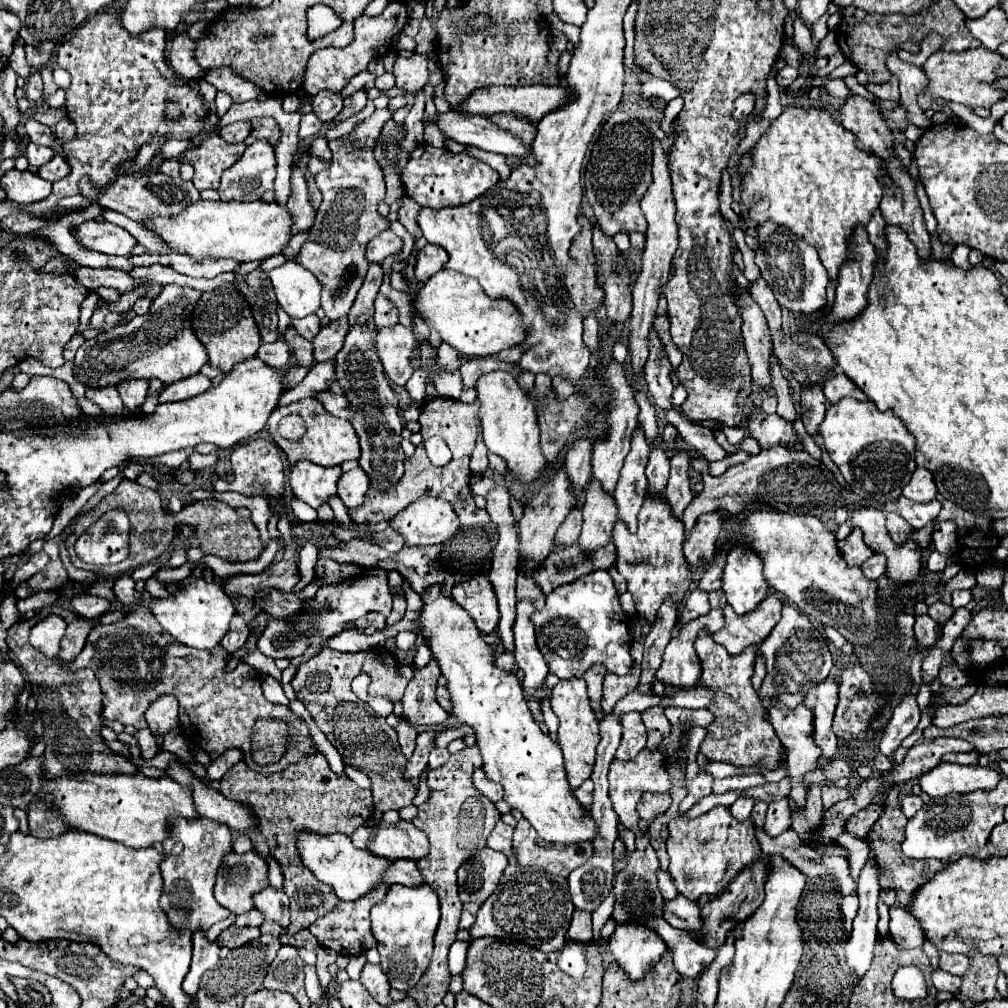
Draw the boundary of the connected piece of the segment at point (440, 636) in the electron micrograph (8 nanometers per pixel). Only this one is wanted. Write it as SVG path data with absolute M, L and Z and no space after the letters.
M442 585L428 587L422 595L422 603L424 605L422 605L422 613L418 619L420 637L428 645L432 657L438 661L440 673L446 677L446 689L452 701L452 715L458 719L458 723L474 729L476 747L480 749L480 755L484 759L482 771L486 773L486 777L492 781L500 781L500 785L504 787L504 801L512 809L518 809L544 841L570 845L570 843L594 839L594 819L574 799L568 787L564 761L562 761L562 749L558 747L556 741L552 741L546 733L542 733L536 721L532 719L532 713L524 701L518 677L504 669L496 669L494 665L496 651L486 641L482 641L480 631L474 619L468 615L468 611L464 611L454 599L442 595Z

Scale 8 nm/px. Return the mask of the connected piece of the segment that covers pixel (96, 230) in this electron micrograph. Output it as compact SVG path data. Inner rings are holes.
M84 221L82 225L72 227L70 233L84 249L104 255L130 255L136 243L126 229L106 221Z

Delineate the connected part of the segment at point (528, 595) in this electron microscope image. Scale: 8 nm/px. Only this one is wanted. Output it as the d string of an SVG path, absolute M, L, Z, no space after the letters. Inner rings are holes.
M518 575L518 585L516 585L516 599L522 601L532 601L536 611L540 611L544 607L544 595L542 591L538 591L538 585L534 583L534 579L526 579L524 575Z

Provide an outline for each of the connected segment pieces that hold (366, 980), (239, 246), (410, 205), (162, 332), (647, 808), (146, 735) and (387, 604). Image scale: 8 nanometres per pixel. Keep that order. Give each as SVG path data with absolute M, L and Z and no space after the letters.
M366 963L364 969L362 969L360 983L368 989L368 993L370 993L380 1005L390 1007L390 1003L392 1003L392 999L390 999L390 995L388 995L390 983L388 983L388 977L386 977L386 973L382 971L380 965Z
M196 201L186 211L162 217L154 215L142 223L148 231L156 233L170 251L202 259L236 259L240 263L268 259L278 255L290 241L292 217L286 207L278 203L222 203L222 201Z
M404 197L402 207L400 207L400 211L398 211L398 221L406 227L406 231L408 231L414 239L420 239L420 237L422 237L422 231L420 231L418 221L416 221L418 211L420 211L420 205L414 203L414 199L410 199L410 197Z
M164 285L162 293L154 299L148 313L134 317L126 325L116 325L108 329L106 333L100 333L96 339L84 341L76 353L76 377L90 387L104 387L104 385L118 385L122 379L160 379L164 385L172 385L174 381L180 381L182 377L190 377L200 371L208 363L206 347L200 343L192 329L192 311L202 297L200 291L180 285Z
M644 793L638 803L638 815L640 819L652 821L654 817L662 815L672 805L672 799L668 793Z
M142 729L142 731L134 733L134 737L138 741L138 747L140 747L142 755L146 755L148 759L152 759L156 755L156 751L158 751L158 745L156 745L154 737L150 735L150 729Z
M380 567L366 569L358 579L348 579L342 583L322 585L316 597L308 603L306 611L298 615L292 623L280 623L276 619L270 619L264 635L258 639L258 649L272 659L294 659L302 655L310 645L322 645L332 635L340 633L344 623L356 621L364 617L368 611L378 611L386 619L392 611L392 597L388 589L388 573Z

